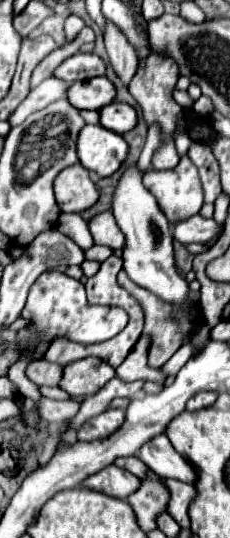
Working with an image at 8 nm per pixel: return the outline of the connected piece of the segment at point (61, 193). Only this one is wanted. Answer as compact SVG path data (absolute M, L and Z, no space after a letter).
M81 165L67 167L55 179L55 197L63 213L83 213L99 201L99 191Z

